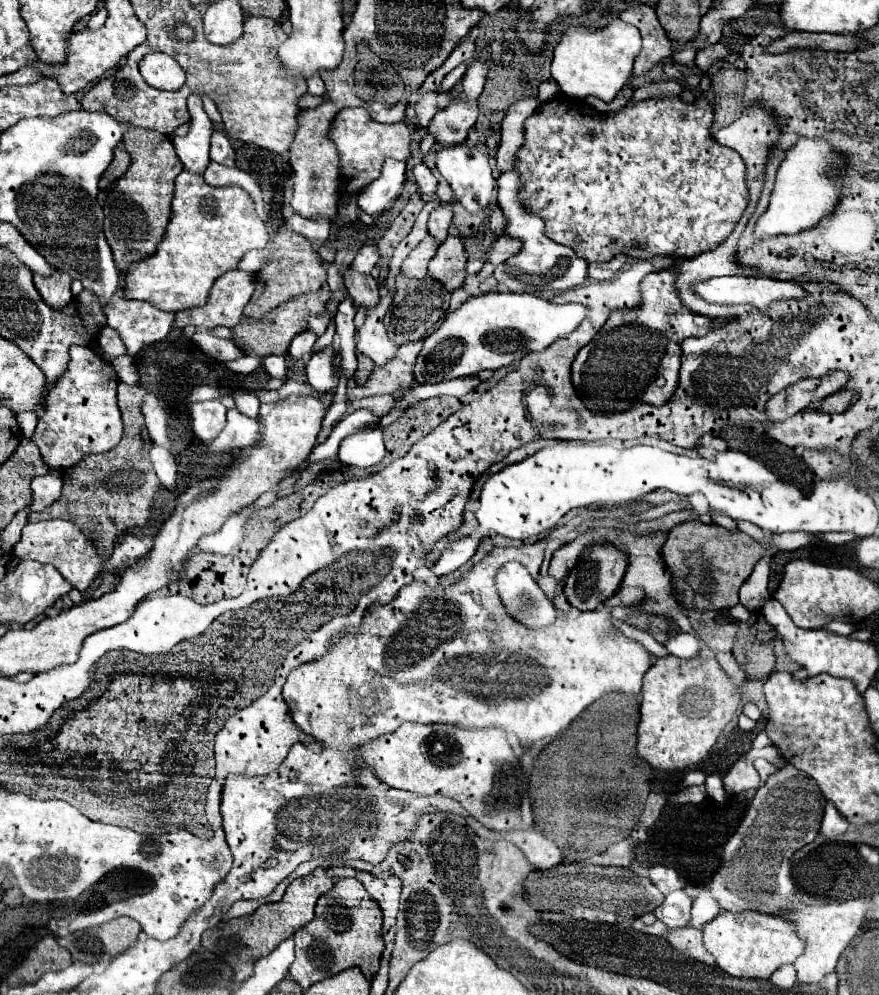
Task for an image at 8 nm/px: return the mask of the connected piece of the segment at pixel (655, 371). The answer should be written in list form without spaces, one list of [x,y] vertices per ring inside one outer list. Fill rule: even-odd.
[[[661,270],[641,282],[641,306],[609,316],[599,334],[577,352],[571,380],[577,396],[593,414],[625,412],[641,404],[663,406],[679,384],[681,342],[689,336],[705,336],[717,322],[691,314],[673,292],[675,272]]]

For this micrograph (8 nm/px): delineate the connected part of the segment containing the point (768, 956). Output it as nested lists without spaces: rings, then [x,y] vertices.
[[[721,912],[715,920],[703,926],[705,948],[715,956],[715,964],[737,978],[769,978],[781,964],[795,962],[805,944],[795,936],[793,924],[779,916],[767,916],[759,912]]]

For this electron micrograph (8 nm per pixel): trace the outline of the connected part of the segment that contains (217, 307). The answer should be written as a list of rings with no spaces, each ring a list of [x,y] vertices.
[[[231,270],[215,280],[205,306],[177,312],[175,326],[185,328],[193,324],[197,328],[213,326],[233,328],[241,320],[243,308],[247,306],[253,290],[255,276],[241,270]]]

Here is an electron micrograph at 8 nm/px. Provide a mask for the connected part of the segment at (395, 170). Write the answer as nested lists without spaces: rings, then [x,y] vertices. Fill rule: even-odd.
[[[385,160],[381,176],[359,192],[359,208],[371,216],[379,216],[385,208],[393,206],[401,196],[405,182],[405,162]]]

